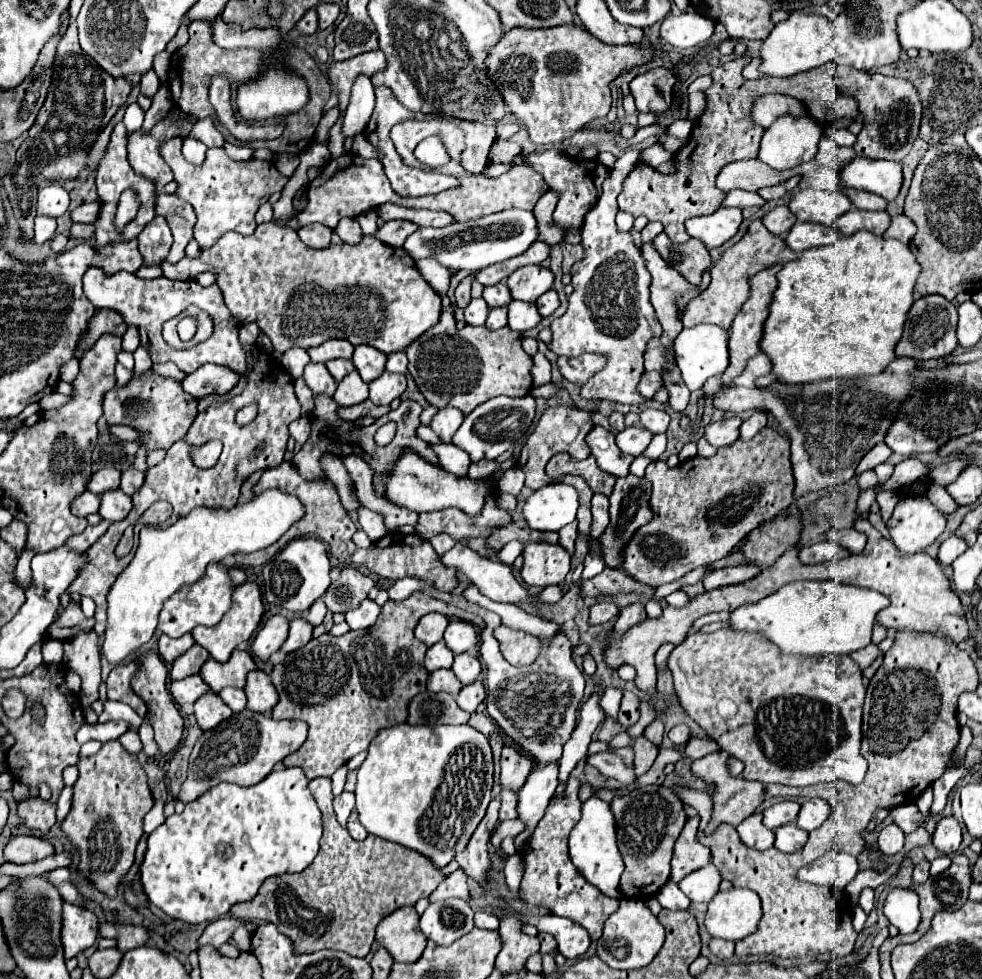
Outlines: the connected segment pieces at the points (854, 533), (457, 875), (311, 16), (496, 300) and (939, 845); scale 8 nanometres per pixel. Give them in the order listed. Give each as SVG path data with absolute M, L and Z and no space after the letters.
M848 528L848 530L836 530L834 538L830 538L832 542L844 546L850 554L858 554L864 550L866 546L866 536L854 528Z
M456 870L448 876L448 880L442 882L442 886L438 886L434 890L434 894L430 894L430 902L436 900L446 900L450 896L458 896L464 900L470 900L470 892L468 892L468 884L466 884L466 874L462 870Z
M316 8L308 10L302 20L296 24L296 28L302 32L302 34L314 34L318 30L318 14L316 14Z
M498 282L494 286L488 286L482 292L482 298L488 302L490 308L498 308L498 306L508 306L512 302L510 298L510 290L506 286L506 282Z
M946 816L936 824L936 830L932 834L932 844L934 848L944 854L952 856L962 842L962 828L954 816Z

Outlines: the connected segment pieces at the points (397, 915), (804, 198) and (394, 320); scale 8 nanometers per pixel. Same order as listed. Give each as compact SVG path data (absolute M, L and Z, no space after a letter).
M398 908L376 928L376 940L390 952L394 962L416 962L426 948L426 936L418 928L414 908Z
M814 188L796 192L788 204L800 222L818 222L824 226L832 226L840 214L850 210L850 206L852 202L844 192L824 192Z
M274 220L260 224L252 236L228 232L212 248L202 250L198 258L190 260L184 256L178 264L162 262L160 268L170 280L192 280L200 272L212 272L238 324L256 322L278 352L286 352L290 346L312 348L328 338L344 338L354 346L368 344L384 354L392 354L406 350L426 330L434 328L442 312L442 298L422 278L414 260L402 248L382 244L368 236L362 236L360 244L308 248L292 228L278 226Z

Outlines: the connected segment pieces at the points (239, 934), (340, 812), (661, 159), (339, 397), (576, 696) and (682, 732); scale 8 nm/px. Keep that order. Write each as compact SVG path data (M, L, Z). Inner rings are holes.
M238 928L232 938L236 940L236 946L240 948L243 952L247 952L250 947L251 935L246 928Z
M342 792L340 796L334 798L334 812L336 812L336 818L342 826L346 826L346 820L350 816L350 812L354 810L354 792Z
M654 144L654 146L650 146L650 148L646 148L646 150L644 150L644 154L642 154L642 162L646 162L648 166L658 168L660 164L668 162L672 156L674 156L672 152L668 152L668 150L660 148L658 144Z
M350 372L342 382L338 382L338 388L334 392L334 400L340 406L354 406L368 398L368 384L360 378L358 372Z
M402 578L398 580L388 592L390 600L406 600L414 590L422 590L424 594L430 594L430 598L438 598L444 602L450 602L452 606L458 606L466 612L478 614L486 628L482 630L480 638L480 656L486 666L486 708L488 714L496 720L496 724L512 738L512 742L530 754L538 766L546 766L550 762L558 762L562 756L562 746L568 742L570 734L576 728L576 712L578 704L584 694L584 676L580 668L572 660L572 644L564 634L558 634L550 640L550 646L544 646L540 656L534 664L526 668L516 668L506 662L506 658L500 652L500 644L494 638L494 630L502 624L500 616L468 602L464 596L438 592L430 586L426 586L422 580L414 578Z
M685 724L674 726L667 735L674 745L685 744L692 736L690 728Z

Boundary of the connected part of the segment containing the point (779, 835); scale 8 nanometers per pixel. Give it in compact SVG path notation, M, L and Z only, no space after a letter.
M796 824L782 826L776 830L774 848L778 848L780 852L796 852L806 844L806 838L808 838L808 832L798 828Z

